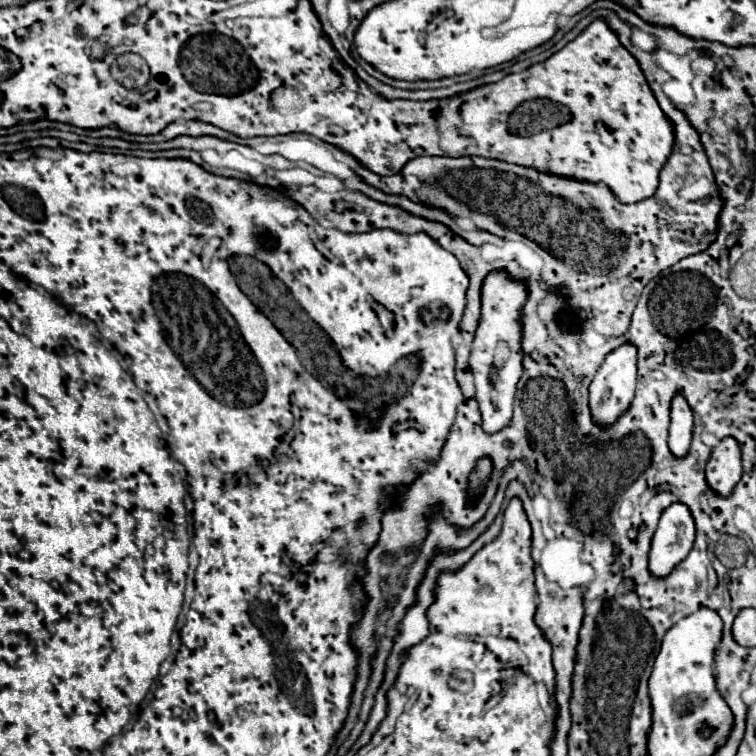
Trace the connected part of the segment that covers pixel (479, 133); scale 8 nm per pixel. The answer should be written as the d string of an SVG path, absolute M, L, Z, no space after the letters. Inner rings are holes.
M594 20L570 44L566 44L560 52L552 54L548 60L534 64L524 72L508 74L500 82L474 88L474 92L478 92L478 98L466 100L466 112L460 108L460 118L462 118L460 132L476 140L476 144L472 146L472 154L504 160L510 164L520 164L526 168L536 168L538 172L566 176L572 180L582 180L592 184L604 182L622 204L640 202L656 192L658 172L666 164L674 146L674 128L660 110L656 98L652 96L646 78L638 68L638 62L618 42L616 33L606 26L604 20ZM536 98L548 98L552 102L560 102L566 108L570 108L572 114L570 122L528 138L512 136L508 132L508 116L514 112L518 104Z

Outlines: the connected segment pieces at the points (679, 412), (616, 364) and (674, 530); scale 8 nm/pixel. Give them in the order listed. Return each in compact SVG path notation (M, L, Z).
M682 396L672 400L672 422L668 448L676 458L684 458L692 442L692 410Z
M622 344L620 348L608 354L608 358L602 362L588 388L590 392L588 406L594 424L602 428L614 424L614 420L618 420L618 416L622 416L630 408L634 398L634 386L636 386L636 348L632 344Z
M676 502L662 512L648 554L648 570L654 578L666 578L688 556L694 544L694 532L692 514L684 504Z

